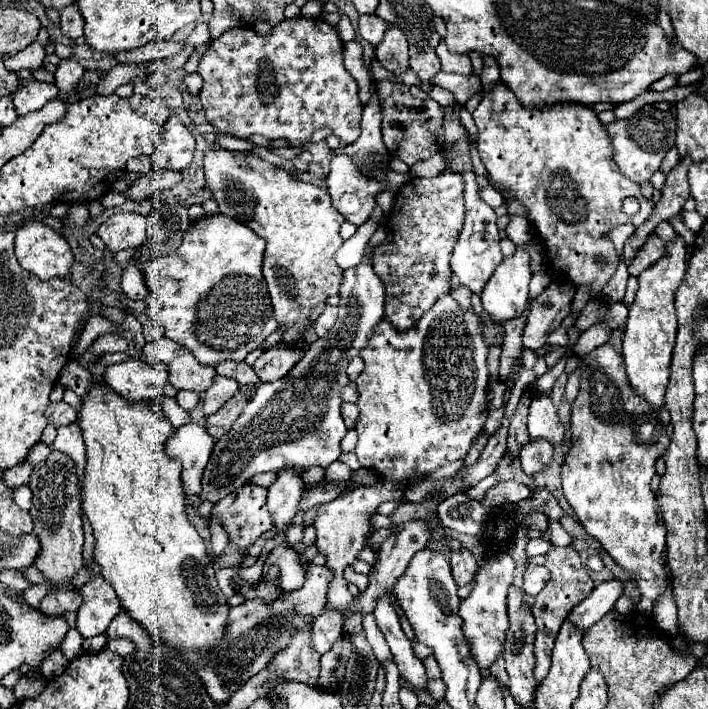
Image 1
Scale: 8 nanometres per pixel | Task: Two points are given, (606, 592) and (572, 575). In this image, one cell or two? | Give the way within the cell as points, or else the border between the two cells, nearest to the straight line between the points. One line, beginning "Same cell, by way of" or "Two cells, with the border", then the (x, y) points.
Two cells, with the border (566, 622), (567, 615), (569, 615), (569, 613), (573, 610), (573, 607), (576, 607), (581, 601), (584, 601), (593, 592), (593, 589), (597, 585)

